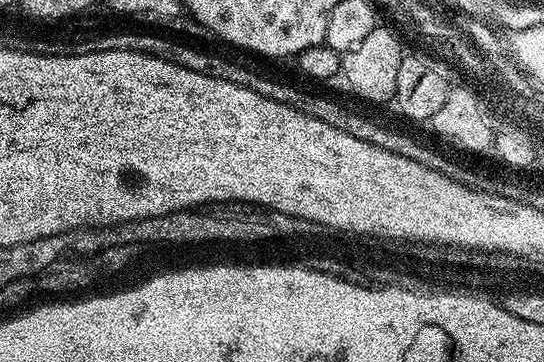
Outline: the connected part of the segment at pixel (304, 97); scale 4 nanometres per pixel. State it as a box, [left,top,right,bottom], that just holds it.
[122,33,448,170]

